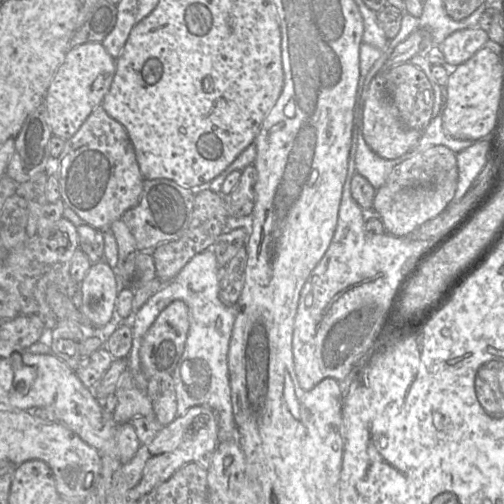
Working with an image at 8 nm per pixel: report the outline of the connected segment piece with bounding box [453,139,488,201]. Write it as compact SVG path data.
M485 139L473 141L471 146L456 154L458 181L453 201L460 201L485 172L487 149Z

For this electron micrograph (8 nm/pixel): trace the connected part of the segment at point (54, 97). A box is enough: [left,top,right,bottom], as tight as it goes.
[44,42,116,140]

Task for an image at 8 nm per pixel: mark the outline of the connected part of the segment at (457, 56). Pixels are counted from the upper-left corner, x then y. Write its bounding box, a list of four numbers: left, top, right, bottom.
[438,27,489,67]

